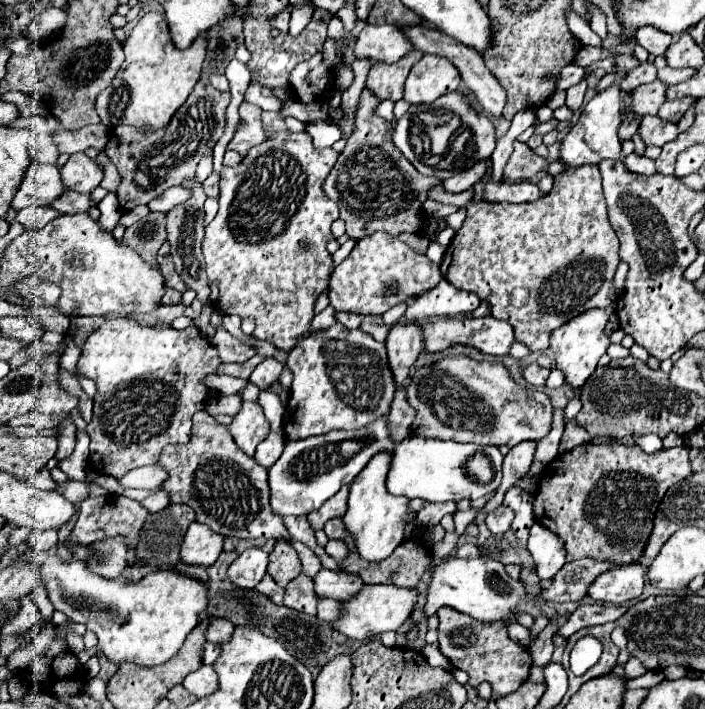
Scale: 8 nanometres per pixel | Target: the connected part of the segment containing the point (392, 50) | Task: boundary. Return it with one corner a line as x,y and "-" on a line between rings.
366,24
358,35
354,50
357,59
369,58
373,65
379,61
396,62
414,47
395,25

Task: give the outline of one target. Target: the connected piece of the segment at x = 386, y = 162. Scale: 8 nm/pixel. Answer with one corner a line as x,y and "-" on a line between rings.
365,88
361,92
355,110
355,128
347,138
347,146
339,154
333,172
323,184
325,194
339,206
341,220
347,224
347,236
355,238
369,236
377,230
393,236
399,232
421,232
421,204
427,200
427,190
439,184
439,180
433,180
433,176
419,174
395,148
391,142
391,124
375,114
379,102
381,100
371,90

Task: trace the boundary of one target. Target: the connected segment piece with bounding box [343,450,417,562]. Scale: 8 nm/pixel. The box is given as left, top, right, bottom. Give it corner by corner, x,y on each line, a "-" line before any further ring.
383,450
377,452
369,460
369,464
357,474
357,478
351,484
351,494
349,494
349,510
345,512
343,520
347,530
355,536
357,540
357,550
361,558
373,562
373,560
383,560
391,556
391,552
401,544
405,528
411,520
415,520
415,512
409,508
409,498
407,496
393,496
387,490
387,474
391,468
391,452

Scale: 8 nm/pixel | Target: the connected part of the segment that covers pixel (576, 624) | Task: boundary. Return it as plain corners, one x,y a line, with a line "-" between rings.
583,604
579,606
567,620
567,624
559,630
561,636
569,638
571,634
575,634
581,628
587,626
595,626
595,624
605,624
611,620
617,620
619,616
625,614
625,608
617,608
617,606
607,606
607,604

